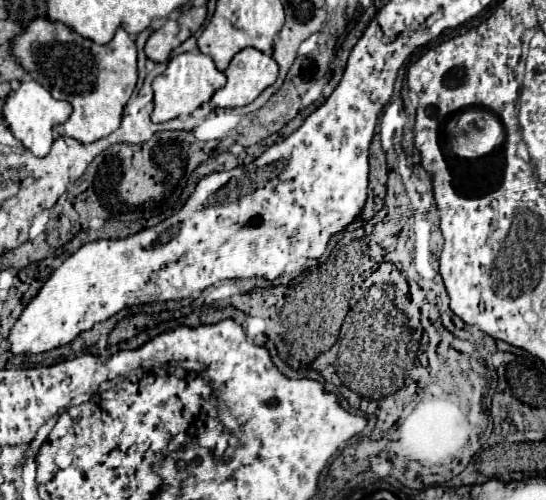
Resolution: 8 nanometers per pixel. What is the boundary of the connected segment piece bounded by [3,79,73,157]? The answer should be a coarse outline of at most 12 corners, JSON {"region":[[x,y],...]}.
{"region":[[33,79],[7,97],[11,133],[37,157],[73,109]]}

